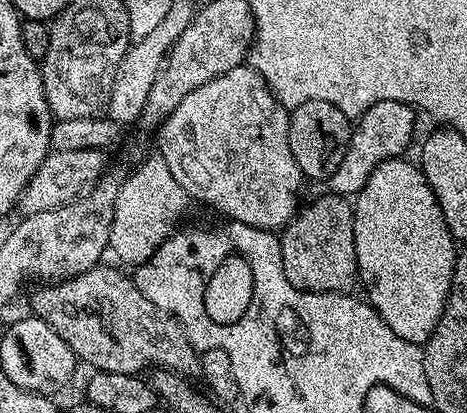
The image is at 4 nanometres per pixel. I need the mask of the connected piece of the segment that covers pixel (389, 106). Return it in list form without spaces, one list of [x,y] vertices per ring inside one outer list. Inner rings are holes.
[[[384,99],[366,108],[351,129],[349,146],[345,150],[344,162],[340,164],[325,181],[325,189],[331,195],[347,198],[356,196],[360,189],[367,184],[368,178],[376,170],[376,166],[386,160],[399,159],[410,144],[416,128],[415,109],[409,104]]]

